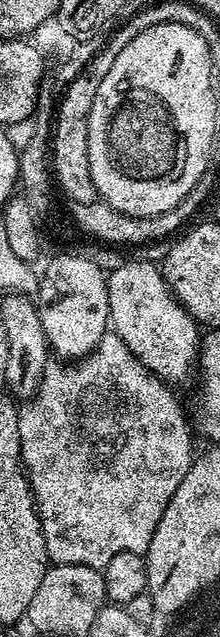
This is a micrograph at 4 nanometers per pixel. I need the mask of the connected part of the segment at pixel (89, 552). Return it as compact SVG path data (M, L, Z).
M109 331L96 349L86 353L84 357L66 363L61 359L53 359L48 362L42 373L42 380L38 385L37 393L30 400L26 400L20 406L19 417L19 443L21 444L21 464L25 470L25 476L29 478L29 488L33 490L33 503L37 507L37 514L41 520L41 530L45 546L49 552L50 562L59 565L86 565L92 569L104 570L107 563L115 555L123 551L148 553L151 535L155 535L155 527L159 527L159 519L163 519L163 511L167 511L167 503L171 503L171 495L175 495L175 487L183 483L183 475L193 465L195 448L189 442L189 425L185 422L185 415L177 406L173 398L174 390L164 381L160 381L119 339L117 334Z

